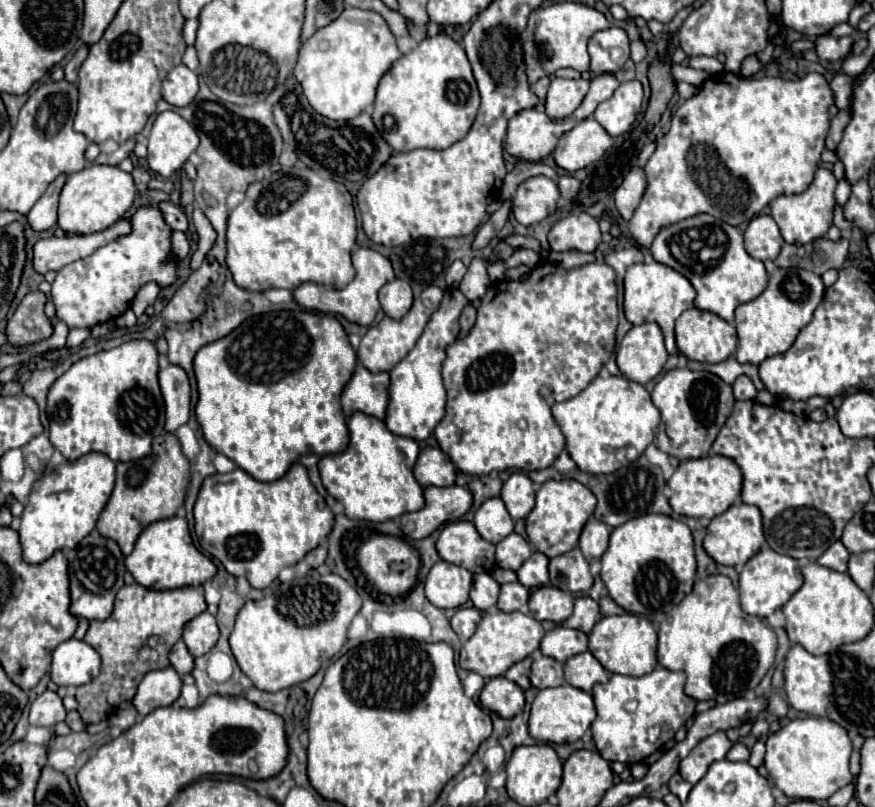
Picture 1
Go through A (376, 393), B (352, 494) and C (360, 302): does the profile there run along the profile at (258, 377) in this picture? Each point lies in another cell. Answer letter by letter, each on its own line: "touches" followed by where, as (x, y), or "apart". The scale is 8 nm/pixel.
A: touches (342, 390)
B: touches (348, 441)
C: touches (315, 311)

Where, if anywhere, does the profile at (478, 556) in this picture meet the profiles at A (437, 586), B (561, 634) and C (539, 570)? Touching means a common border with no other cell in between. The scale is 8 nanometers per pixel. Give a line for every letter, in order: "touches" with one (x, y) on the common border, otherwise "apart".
A: touches (457, 565)
B: apart
C: apart

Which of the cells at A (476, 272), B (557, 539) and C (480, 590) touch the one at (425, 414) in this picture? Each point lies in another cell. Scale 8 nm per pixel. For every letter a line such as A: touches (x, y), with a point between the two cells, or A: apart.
A: touches (464, 294)
B: apart
C: apart

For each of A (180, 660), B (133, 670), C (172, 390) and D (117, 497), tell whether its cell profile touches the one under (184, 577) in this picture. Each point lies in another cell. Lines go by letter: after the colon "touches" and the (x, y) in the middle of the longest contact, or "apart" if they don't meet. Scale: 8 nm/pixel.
A: apart
B: touches (166, 589)
C: apart
D: touches (145, 527)

